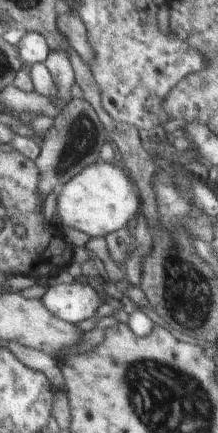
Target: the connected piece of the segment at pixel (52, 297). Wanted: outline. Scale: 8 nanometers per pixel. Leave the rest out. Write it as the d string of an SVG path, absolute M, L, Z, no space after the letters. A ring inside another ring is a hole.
M87 283L50 284L41 300L53 314L70 323L94 317L102 303L99 292Z

